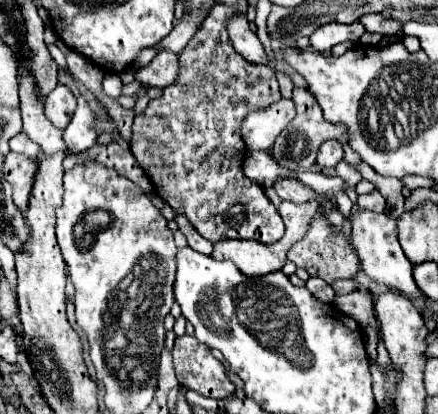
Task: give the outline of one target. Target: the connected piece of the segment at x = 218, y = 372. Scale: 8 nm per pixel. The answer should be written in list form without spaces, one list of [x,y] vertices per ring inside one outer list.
[[[185,334],[175,338],[173,364],[177,380],[185,388],[197,390],[209,398],[227,398],[235,392],[235,386],[225,374],[225,366],[213,358],[211,348],[195,336]]]

